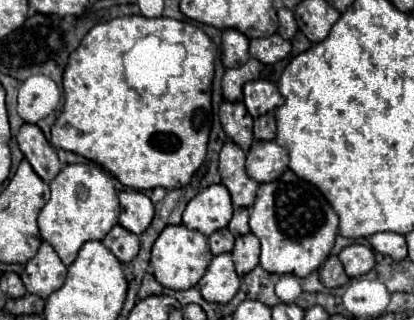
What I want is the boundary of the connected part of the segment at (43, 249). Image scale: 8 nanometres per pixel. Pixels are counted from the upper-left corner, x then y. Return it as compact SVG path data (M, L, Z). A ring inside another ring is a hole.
M42 242L36 256L26 264L22 278L30 294L48 298L52 292L56 292L64 284L66 266L62 264L54 248L48 242Z

